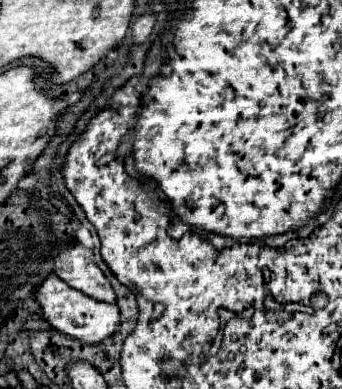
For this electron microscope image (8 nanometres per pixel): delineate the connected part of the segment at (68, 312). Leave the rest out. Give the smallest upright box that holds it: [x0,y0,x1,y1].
[34,275,120,343]

